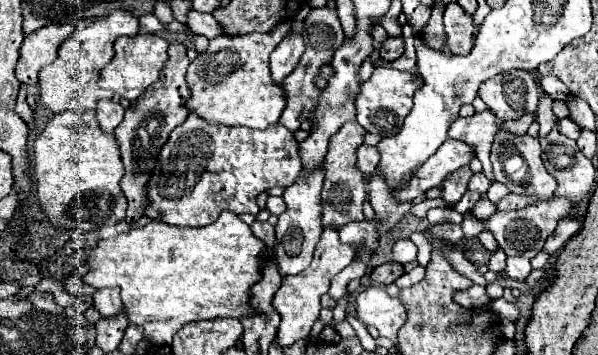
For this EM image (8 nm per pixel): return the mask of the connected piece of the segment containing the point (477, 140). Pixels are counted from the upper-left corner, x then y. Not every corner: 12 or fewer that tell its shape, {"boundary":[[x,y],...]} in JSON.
{"boundary":[[485,110],[459,118],[449,138],[477,148],[483,174],[493,184],[491,152],[495,114]]}

